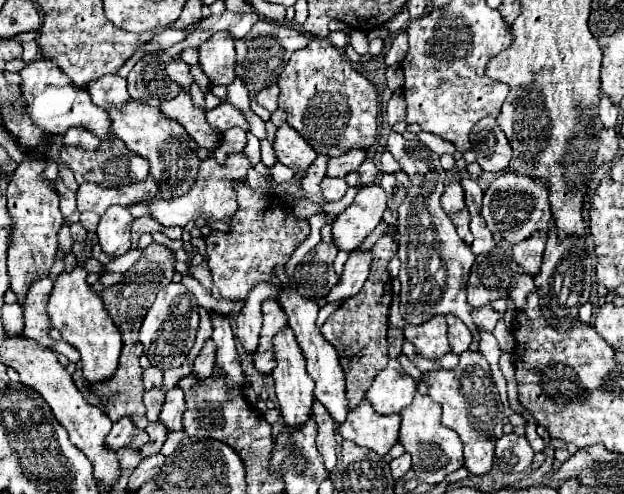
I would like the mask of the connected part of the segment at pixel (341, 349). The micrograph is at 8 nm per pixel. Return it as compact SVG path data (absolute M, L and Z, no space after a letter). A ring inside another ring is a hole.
M388 229L388 233L382 239L378 239L378 243L372 247L374 261L372 261L370 277L360 289L360 293L354 295L352 299L346 299L344 305L336 313L332 313L322 325L322 335L338 349L340 365L346 373L348 409L360 405L372 379L388 365L386 333L388 333L388 309L392 301L392 287L390 287L390 275L386 265L392 257L396 257L396 253L398 253L398 239ZM348 347L352 349L352 357L346 353Z

